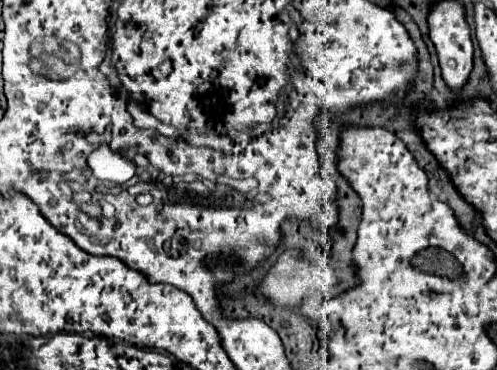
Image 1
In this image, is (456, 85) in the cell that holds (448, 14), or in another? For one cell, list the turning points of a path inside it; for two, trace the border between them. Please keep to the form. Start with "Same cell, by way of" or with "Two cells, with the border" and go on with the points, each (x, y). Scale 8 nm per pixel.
Same cell, by way of (446, 26), (452, 49), (461, 65)

